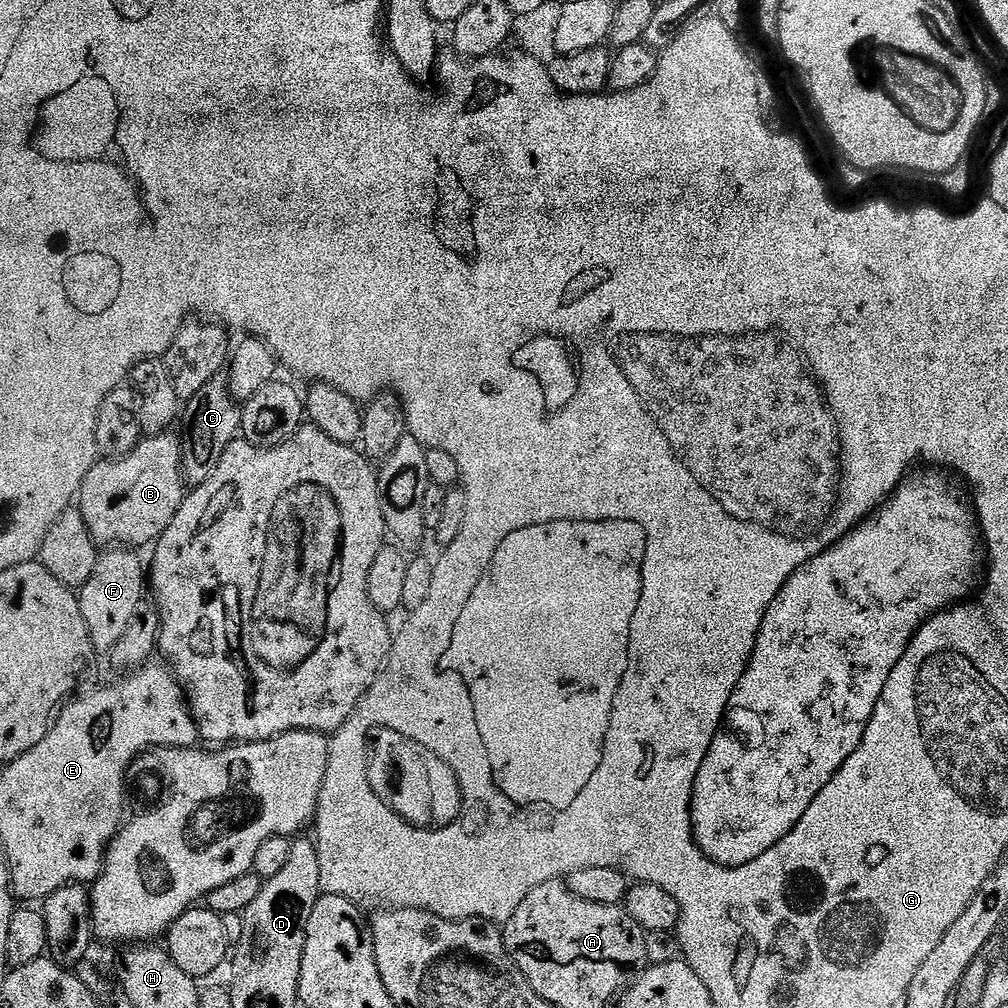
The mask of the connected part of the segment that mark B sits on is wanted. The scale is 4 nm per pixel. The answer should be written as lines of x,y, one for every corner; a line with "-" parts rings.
171,431
162,432
141,440
130,454
97,459
90,474
86,474
78,511
97,545
140,550
143,544
155,545
166,526
174,522
174,514
178,514
186,495
186,477
182,440
172,435

